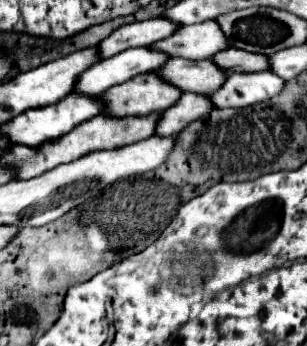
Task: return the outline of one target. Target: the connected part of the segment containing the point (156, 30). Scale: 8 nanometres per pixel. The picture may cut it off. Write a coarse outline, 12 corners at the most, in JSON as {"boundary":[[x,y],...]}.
{"boundary":[[156,17],[114,29],[98,43],[100,59],[172,35],[176,23]]}

